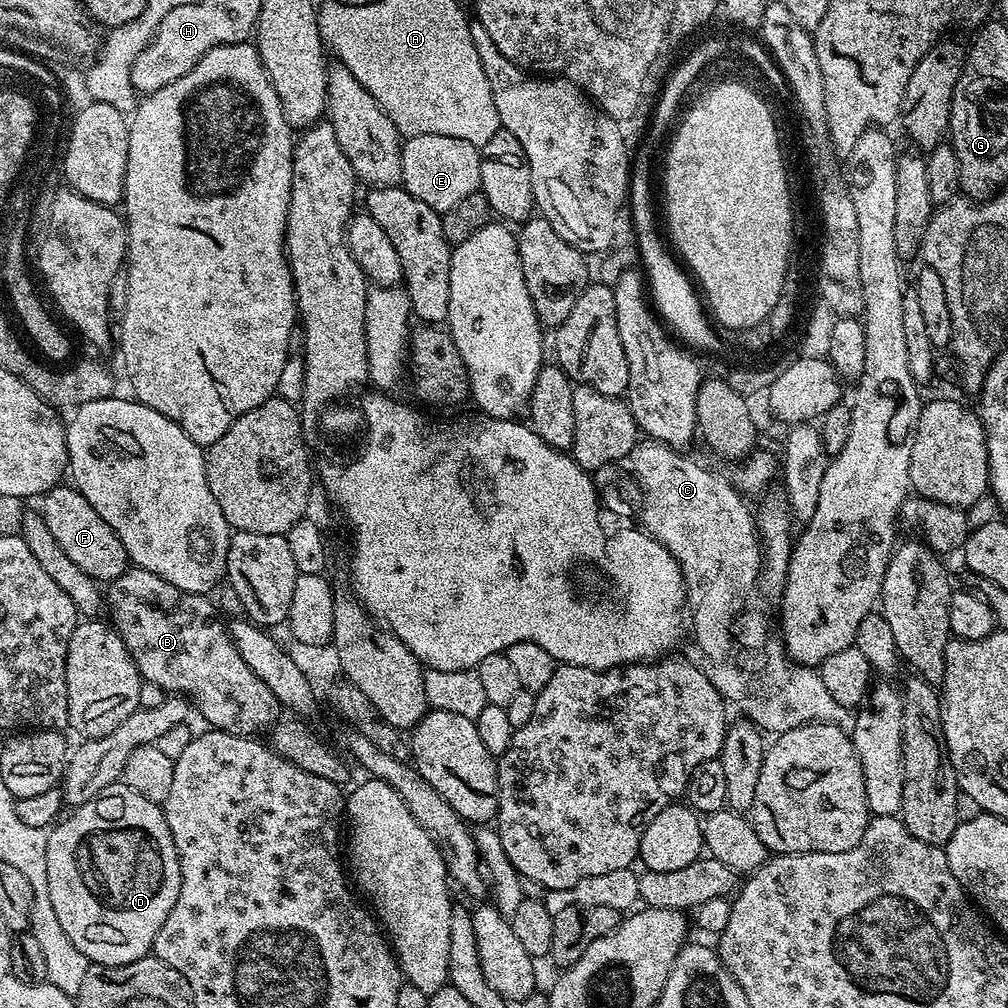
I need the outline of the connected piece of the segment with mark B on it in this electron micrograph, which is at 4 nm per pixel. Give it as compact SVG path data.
M132 566L107 585L106 612L112 615L110 623L132 656L136 669L140 671L141 681L149 680L154 682L154 686L162 686L166 694L179 694L187 698L195 711L197 708L212 723L209 725L213 729L235 736L255 737L260 734L256 732L267 733L277 723L282 705L265 682L257 678L254 670L246 666L231 638L225 617L207 595L183 592L158 578L158 574Z

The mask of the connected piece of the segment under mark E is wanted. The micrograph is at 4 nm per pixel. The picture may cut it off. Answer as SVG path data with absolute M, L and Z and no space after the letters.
M418 134L407 137L401 146L401 181L403 188L418 202L426 202L443 214L466 194L480 186L480 148L473 141L446 138L446 134Z

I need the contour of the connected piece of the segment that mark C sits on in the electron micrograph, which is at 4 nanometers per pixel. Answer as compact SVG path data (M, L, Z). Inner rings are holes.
M640 438L632 447L630 471L640 485L642 507L638 517L643 531L670 550L684 575L686 616L692 619L692 640L704 655L708 681L729 705L736 704L741 717L751 720L765 733L779 734L803 724L837 724L840 728L851 730L856 721L853 709L830 698L830 690L826 690L819 671L812 666L791 663L784 651L783 639L768 633L768 624L758 613L744 612L748 595L752 588L754 592L757 587L762 567L760 535L756 533L753 509L744 505L745 497L725 477L724 481L684 455L688 454L669 444Z

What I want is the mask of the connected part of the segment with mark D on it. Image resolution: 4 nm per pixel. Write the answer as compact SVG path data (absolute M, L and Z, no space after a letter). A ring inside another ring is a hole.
M117 782L103 796L95 796L90 802L86 802L68 815L72 816L65 815L49 831L46 846L46 882L50 886L50 903L54 906L54 914L58 914L58 923L62 926L62 930L66 930L70 942L74 942L74 946L78 946L78 950L82 950L82 954L86 954L86 958L93 964L129 964L149 955L158 930L162 930L162 922L166 922L170 910L174 910L174 902L178 902L180 889L180 863L174 846L174 838L166 826L163 807L142 798L142 794L130 790L127 784Z

